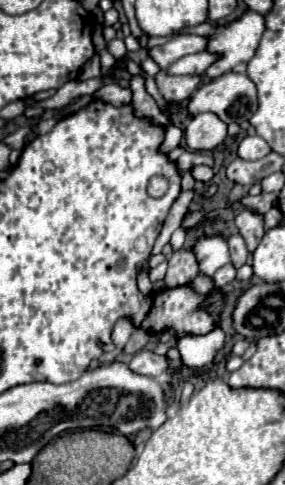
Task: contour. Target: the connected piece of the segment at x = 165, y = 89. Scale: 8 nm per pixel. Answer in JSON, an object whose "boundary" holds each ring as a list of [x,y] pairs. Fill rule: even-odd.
{"boundary":[[[160,70],[154,78],[156,78],[160,94],[166,100],[178,100],[178,102],[190,98],[190,94],[202,82],[202,76],[168,76],[164,70]]]}

